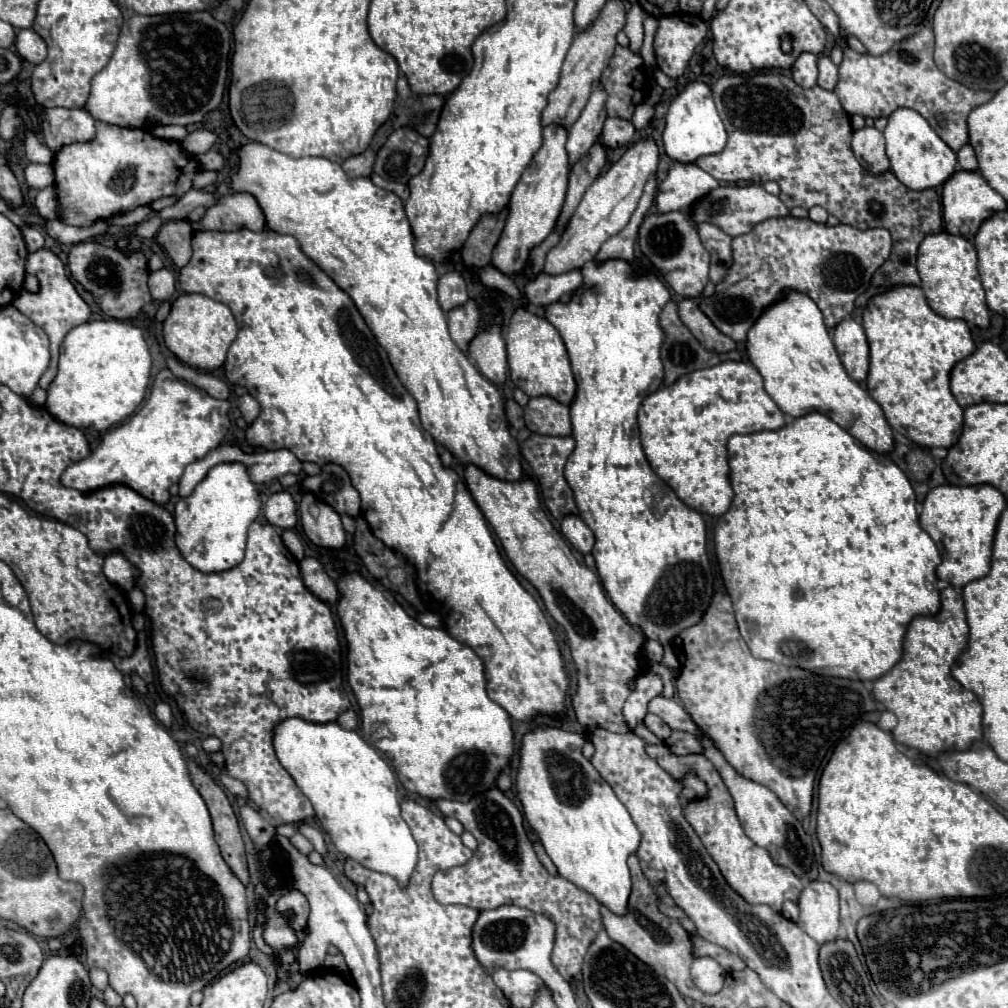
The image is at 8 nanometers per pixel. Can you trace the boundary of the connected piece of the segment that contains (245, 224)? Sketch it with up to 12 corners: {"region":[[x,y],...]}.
{"region":[[233,193],[207,207],[193,231],[261,231],[253,195]]}

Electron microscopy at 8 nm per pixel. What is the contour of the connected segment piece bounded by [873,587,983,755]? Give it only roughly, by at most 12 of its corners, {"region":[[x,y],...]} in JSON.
{"region":[[963,597],[911,621],[873,685],[897,743],[927,755],[983,739],[981,703],[951,675]]}

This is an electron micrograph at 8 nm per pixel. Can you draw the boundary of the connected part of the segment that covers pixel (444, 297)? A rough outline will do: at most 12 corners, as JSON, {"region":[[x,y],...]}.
{"region":[[457,271],[439,277],[439,305],[445,313],[469,301]]}

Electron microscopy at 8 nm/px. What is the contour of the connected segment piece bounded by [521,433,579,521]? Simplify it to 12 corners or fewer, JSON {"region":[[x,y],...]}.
{"region":[[535,433],[521,455],[559,521],[579,513],[563,477],[573,437]]}

